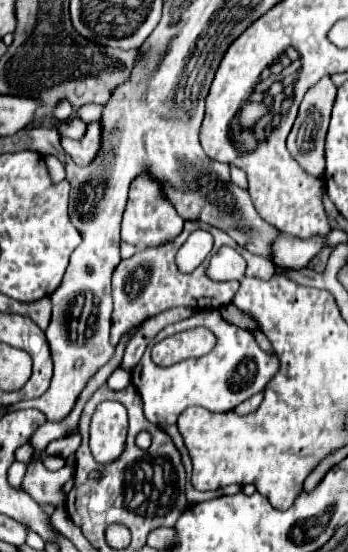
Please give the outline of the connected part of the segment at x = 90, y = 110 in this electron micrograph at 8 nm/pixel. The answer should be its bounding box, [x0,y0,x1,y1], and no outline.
[76,103,102,123]

